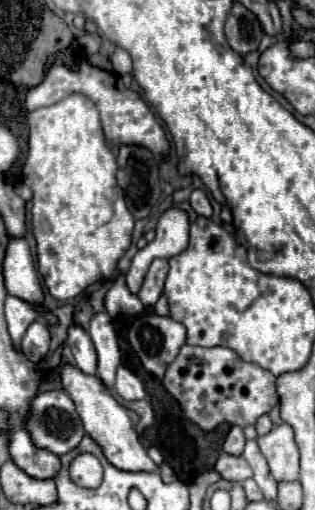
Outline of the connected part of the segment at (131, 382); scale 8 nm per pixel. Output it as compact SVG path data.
M118 367L116 371L116 381L114 381L114 393L118 393L120 397L124 397L126 401L136 401L136 399L144 399L146 391L142 381L126 367Z

